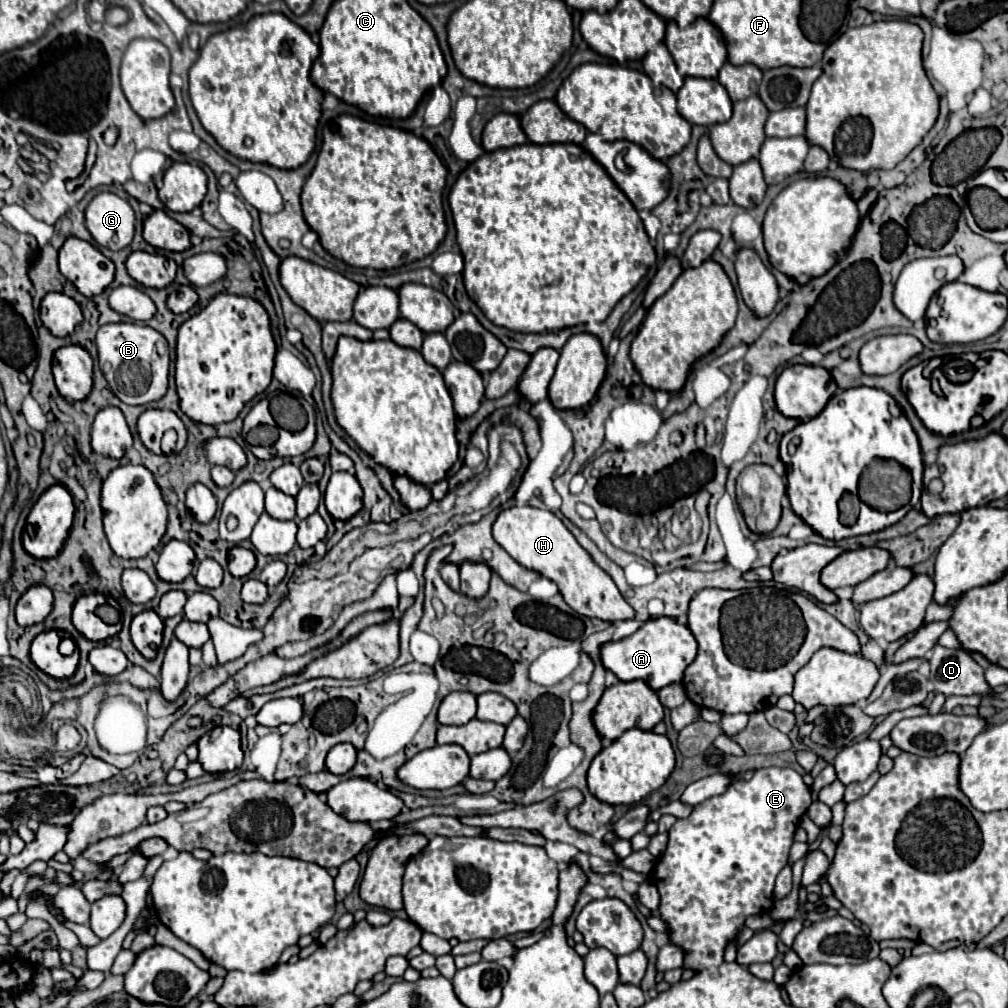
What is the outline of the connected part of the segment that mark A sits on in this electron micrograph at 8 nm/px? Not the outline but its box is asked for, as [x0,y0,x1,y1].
[600,618,696,690]

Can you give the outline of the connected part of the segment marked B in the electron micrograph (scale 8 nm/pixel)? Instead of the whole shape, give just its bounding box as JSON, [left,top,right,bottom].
[96,322,170,404]

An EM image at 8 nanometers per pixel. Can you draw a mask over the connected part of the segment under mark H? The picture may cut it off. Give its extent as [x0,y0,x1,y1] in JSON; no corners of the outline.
[492,504,634,622]

